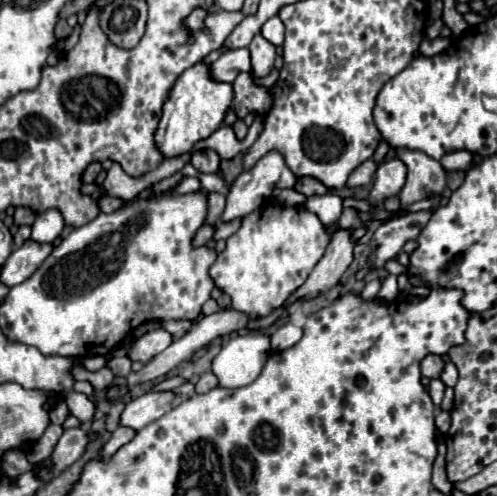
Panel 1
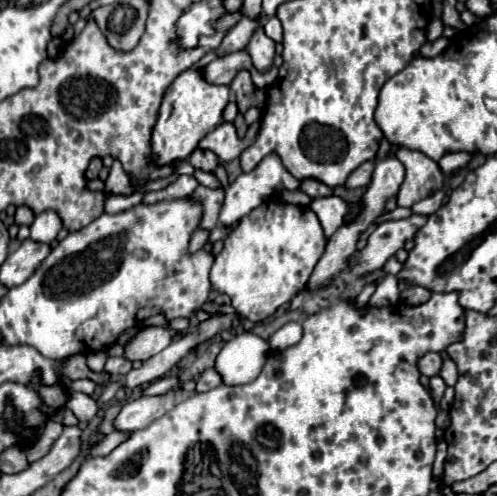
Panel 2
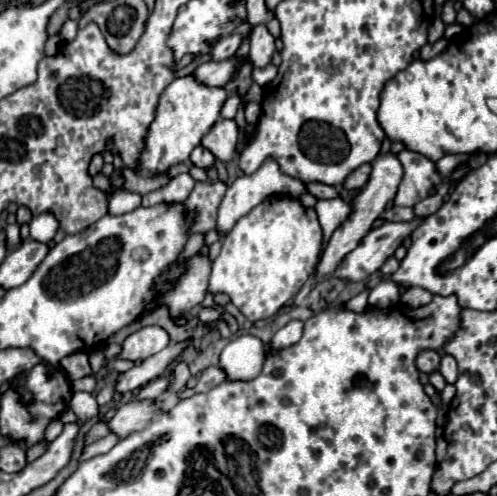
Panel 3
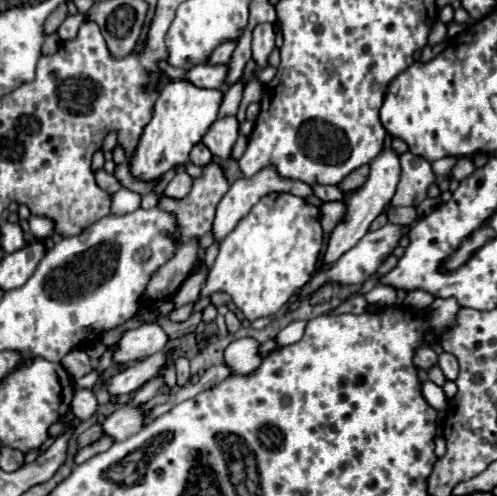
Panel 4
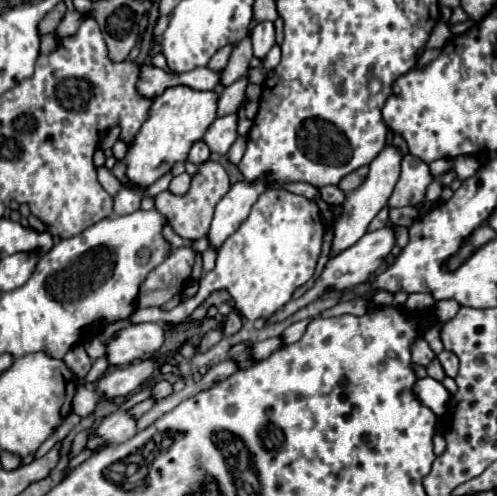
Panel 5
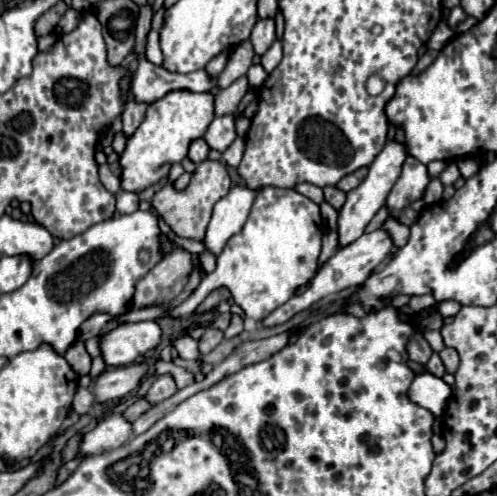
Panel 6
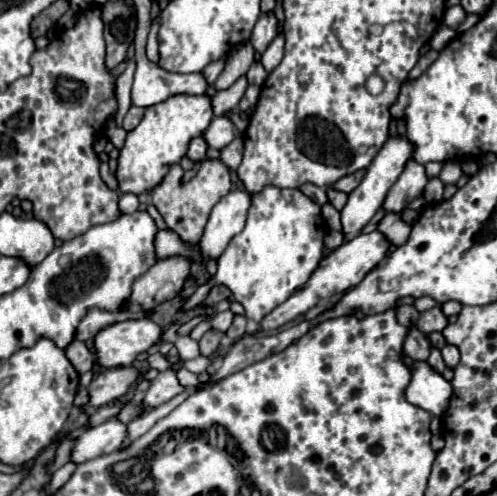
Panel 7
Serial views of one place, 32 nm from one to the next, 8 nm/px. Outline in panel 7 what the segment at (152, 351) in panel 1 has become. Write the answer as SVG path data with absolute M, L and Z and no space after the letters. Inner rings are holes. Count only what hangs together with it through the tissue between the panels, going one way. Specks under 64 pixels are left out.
M124 320L102 328L94 336L94 360L100 368L130 366L140 352L158 342L162 328L148 320Z

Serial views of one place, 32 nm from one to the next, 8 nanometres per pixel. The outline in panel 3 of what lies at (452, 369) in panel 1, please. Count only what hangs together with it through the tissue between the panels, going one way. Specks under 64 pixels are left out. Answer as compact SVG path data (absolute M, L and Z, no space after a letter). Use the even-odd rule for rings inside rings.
M450 354L442 356L442 360L440 360L440 372L446 378L446 382L452 382L452 384L456 382L456 378L458 378L458 364L456 364L456 360Z

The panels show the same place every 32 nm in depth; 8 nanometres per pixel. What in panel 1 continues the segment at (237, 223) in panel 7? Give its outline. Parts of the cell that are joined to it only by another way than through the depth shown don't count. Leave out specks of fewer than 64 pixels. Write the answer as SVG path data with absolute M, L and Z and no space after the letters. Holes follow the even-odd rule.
M268 152L266 156L262 156L256 162L254 168L250 168L248 172L242 172L230 184L230 190L226 194L226 208L220 216L220 220L222 222L232 222L236 218L244 218L244 216L248 216L248 212L254 212L256 208L260 208L260 204L264 204L266 198L270 198L274 188L294 188L294 186L296 186L296 176L288 170L280 152Z

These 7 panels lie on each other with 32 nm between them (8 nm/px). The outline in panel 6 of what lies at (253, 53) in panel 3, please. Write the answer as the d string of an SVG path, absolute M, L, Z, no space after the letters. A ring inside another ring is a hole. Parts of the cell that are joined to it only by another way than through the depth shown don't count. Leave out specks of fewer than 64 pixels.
M260 18L252 30L250 42L254 46L256 54L264 54L270 44L276 40L276 26L274 26L274 18Z

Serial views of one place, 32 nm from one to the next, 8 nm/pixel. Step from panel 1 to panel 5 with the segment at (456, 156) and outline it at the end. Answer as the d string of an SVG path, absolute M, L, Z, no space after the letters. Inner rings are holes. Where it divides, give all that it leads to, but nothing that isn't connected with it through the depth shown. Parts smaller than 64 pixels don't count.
M434 160L434 162L430 162L428 166L430 166L430 174L432 174L434 178L440 178L444 172L450 170L452 160Z

